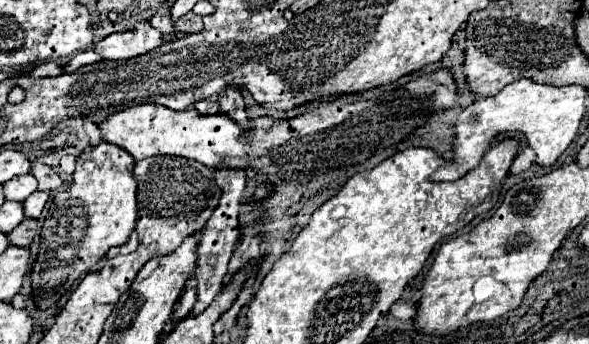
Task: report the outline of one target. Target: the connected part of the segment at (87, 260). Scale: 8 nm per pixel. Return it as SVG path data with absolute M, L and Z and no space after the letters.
M105 141L77 159L73 185L57 193L55 205L47 211L39 251L31 267L31 297L41 311L55 305L65 291L73 289L111 247L127 243L137 223L137 181L133 177L133 165L135 159L127 151Z

